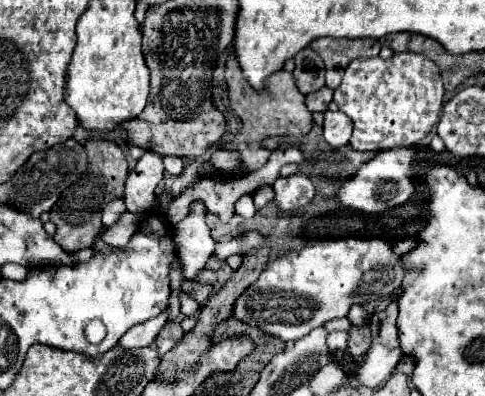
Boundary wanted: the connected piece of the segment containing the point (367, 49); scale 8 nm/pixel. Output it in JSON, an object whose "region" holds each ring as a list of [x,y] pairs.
{"region":[[[319,38],[311,44],[311,48],[323,58],[325,70],[327,70],[327,86],[335,90],[341,84],[347,64],[355,58],[379,56],[381,44],[379,40],[373,40],[373,38],[355,38],[355,40]]]}

